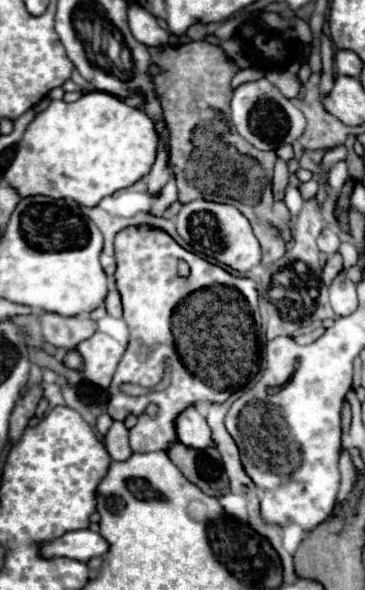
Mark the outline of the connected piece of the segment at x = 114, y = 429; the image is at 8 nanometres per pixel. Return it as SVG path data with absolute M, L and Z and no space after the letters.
M113 421L109 433L105 435L105 447L113 461L125 461L131 457L133 451L129 447L129 431L121 421Z

